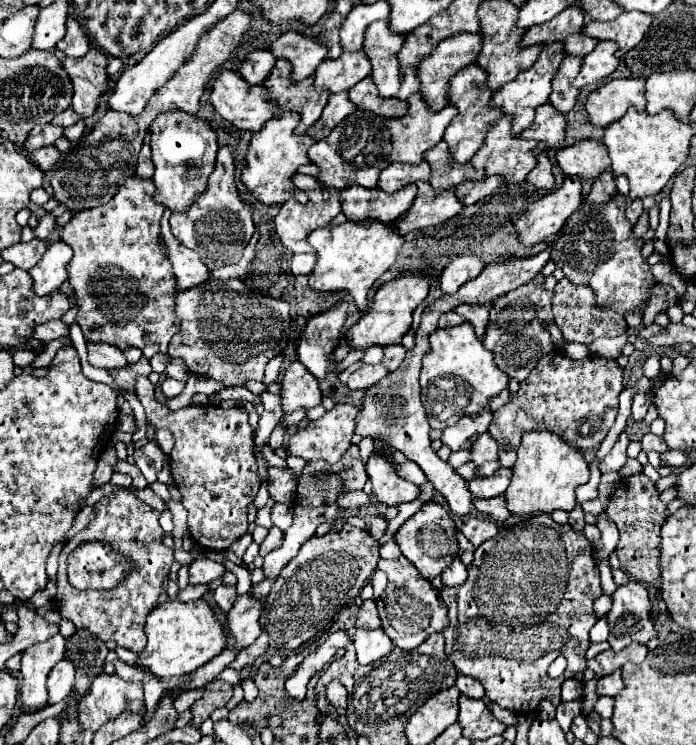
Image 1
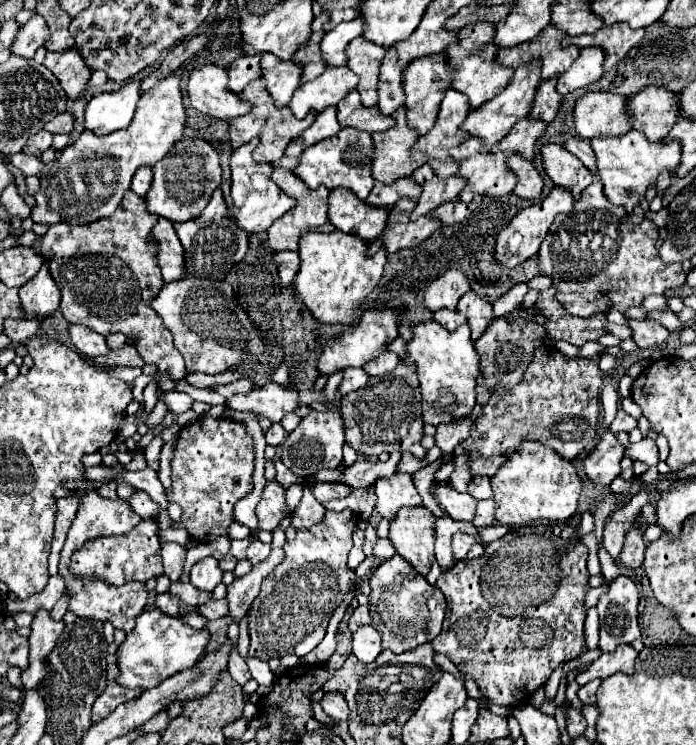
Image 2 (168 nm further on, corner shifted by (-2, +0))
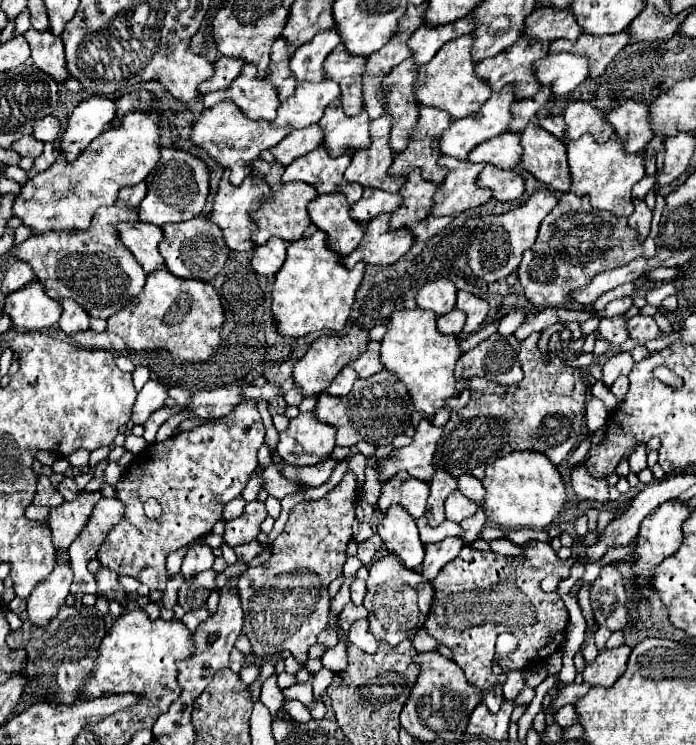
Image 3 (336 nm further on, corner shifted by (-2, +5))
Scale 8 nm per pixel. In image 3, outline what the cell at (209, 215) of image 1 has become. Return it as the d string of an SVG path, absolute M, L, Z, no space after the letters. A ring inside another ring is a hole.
M200 214L192 220L178 222L178 224L164 224L164 240L160 242L160 254L164 256L166 268L180 278L194 278L194 280L212 280L222 266L226 264L230 250L224 244L224 236L206 214Z

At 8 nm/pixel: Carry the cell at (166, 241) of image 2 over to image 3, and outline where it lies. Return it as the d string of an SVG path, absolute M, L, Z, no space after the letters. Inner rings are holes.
M134 222L132 226L120 224L118 232L120 232L120 240L136 256L144 272L154 272L156 268L164 266L164 260L158 252L160 236L164 236L162 228L156 228L156 224Z

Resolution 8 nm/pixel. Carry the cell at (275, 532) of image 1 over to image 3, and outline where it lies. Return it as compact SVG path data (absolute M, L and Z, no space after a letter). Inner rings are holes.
M254 540L254 542L248 542L248 544L242 544L242 546L234 548L234 552L238 554L238 558L242 558L242 560L246 560L246 562L250 562L250 560L258 558L258 556L262 554L262 550L264 550L264 546L262 546L258 540Z

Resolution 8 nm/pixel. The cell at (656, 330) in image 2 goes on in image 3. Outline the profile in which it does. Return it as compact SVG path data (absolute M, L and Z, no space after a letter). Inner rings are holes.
M612 316L612 318L602 318L598 330L598 336L610 340L614 346L620 346L630 338L630 332L626 328L626 316Z

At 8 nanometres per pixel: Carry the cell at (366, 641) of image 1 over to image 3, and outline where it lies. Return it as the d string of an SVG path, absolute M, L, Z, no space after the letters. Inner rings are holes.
M356 620L356 622L350 626L348 640L350 640L350 644L356 644L356 646L358 646L360 650L364 650L366 654L374 654L376 648L378 648L376 638L374 638L372 632L368 630L368 620Z

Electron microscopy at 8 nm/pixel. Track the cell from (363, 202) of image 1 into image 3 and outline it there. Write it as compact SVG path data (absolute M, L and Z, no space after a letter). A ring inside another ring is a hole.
M328 194L318 196L308 204L308 214L312 222L328 234L328 244L334 252L340 252L342 256L348 256L356 246L360 246L360 240L364 238L364 224L356 224L348 212L350 204L344 200L344 196Z

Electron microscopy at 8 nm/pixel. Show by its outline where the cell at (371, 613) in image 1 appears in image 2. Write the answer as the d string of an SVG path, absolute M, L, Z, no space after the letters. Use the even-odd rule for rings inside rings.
M358 605L354 609L354 613L350 615L350 619L348 619L348 629L354 633L360 625L370 625L370 623L372 623L372 619L370 619L368 607L366 605Z

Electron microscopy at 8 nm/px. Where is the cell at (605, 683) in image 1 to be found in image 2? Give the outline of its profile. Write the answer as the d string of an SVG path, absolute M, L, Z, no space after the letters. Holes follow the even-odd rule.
M590 681L588 685L580 687L578 699L580 699L582 705L594 705L594 703L596 703L596 689L600 687L600 683L602 683L602 681Z

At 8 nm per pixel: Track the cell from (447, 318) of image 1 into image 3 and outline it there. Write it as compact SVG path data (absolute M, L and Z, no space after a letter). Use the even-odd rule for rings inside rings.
M452 310L452 312L448 312L448 314L444 314L444 316L438 318L438 330L442 334L456 334L458 336L458 334L462 334L464 322L466 322L464 312Z

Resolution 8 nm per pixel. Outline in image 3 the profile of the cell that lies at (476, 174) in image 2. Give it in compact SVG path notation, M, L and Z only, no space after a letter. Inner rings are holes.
M440 154L438 164L448 168L448 176L442 184L442 192L434 196L436 204L430 214L446 216L464 212L468 208L486 204L492 198L488 188L480 188L476 184L476 176L484 170L486 164L472 164L470 160L456 160L454 156L444 154Z

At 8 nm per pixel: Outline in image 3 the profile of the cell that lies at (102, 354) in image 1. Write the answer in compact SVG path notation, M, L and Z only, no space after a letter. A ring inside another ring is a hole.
M60 300L60 304L62 304L62 316L60 316L58 324L64 334L74 336L74 334L86 332L90 328L90 318L80 304L76 304L74 300Z

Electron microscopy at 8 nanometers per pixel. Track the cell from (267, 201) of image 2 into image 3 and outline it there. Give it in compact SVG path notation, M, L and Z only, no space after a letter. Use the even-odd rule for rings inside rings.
M246 176L240 186L234 186L230 182L220 182L210 220L224 230L224 242L228 244L230 250L248 252L250 248L254 248L252 232L256 230L256 224L252 224L252 208L256 208L260 200L268 200L268 196L272 196L272 188L268 188L264 180L252 180L252 176Z

